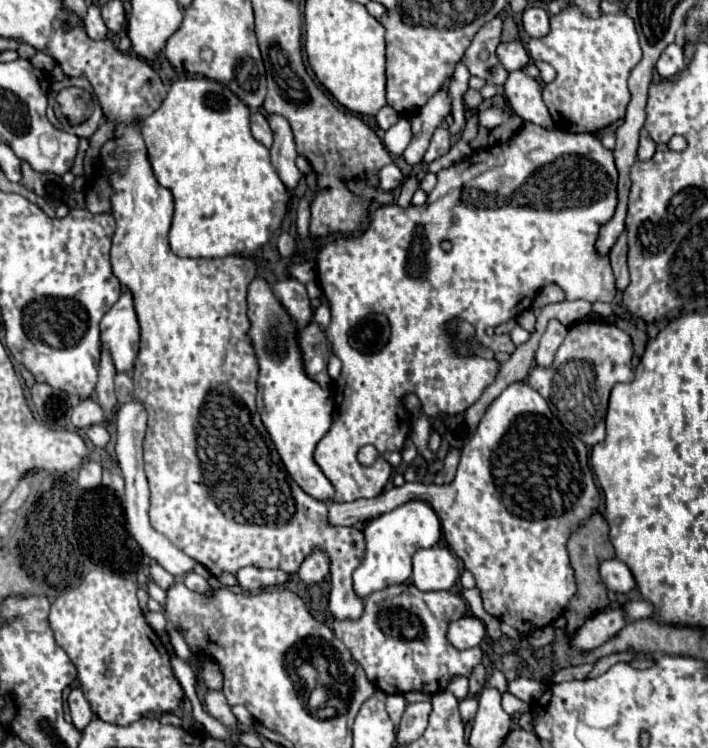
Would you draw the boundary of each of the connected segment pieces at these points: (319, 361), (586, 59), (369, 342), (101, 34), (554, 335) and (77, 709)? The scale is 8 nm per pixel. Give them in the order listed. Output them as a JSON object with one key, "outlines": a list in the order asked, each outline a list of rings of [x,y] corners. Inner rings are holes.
{"outlines":[[[[311,322],[309,328],[299,330],[299,344],[303,350],[307,376],[319,382],[323,388],[329,388],[327,364],[333,352],[331,352],[331,342],[325,336],[325,330],[317,322]]],[[[567,6],[557,16],[551,16],[551,32],[543,38],[533,38],[527,44],[529,56],[533,60],[549,62],[557,70],[557,78],[545,86],[543,100],[553,116],[553,122],[563,132],[597,132],[605,126],[615,124],[625,116],[625,106],[629,104],[627,78],[631,70],[639,64],[639,38],[633,20],[625,14],[601,14],[599,18],[583,16],[577,6]]],[[[369,314],[349,332],[349,344],[359,352],[377,354],[385,348],[391,336],[389,320],[383,314]]],[[[89,6],[89,10],[87,10],[87,16],[85,16],[85,28],[87,28],[87,32],[89,34],[97,34],[97,40],[103,40],[105,36],[107,36],[107,26],[105,26],[105,22],[103,22],[103,18],[101,18],[101,12],[99,12],[99,8],[97,6]]],[[[551,320],[549,326],[547,326],[547,332],[543,334],[543,338],[539,342],[539,350],[537,350],[537,356],[535,356],[537,366],[549,368],[553,364],[555,352],[561,346],[561,342],[563,342],[565,336],[567,336],[567,326],[563,326],[557,320]]],[[[73,688],[71,690],[67,702],[69,702],[69,712],[71,712],[73,726],[77,730],[83,730],[91,722],[91,718],[93,718],[93,712],[91,712],[89,702],[85,700],[85,696],[83,696],[83,692],[79,688]]]]}

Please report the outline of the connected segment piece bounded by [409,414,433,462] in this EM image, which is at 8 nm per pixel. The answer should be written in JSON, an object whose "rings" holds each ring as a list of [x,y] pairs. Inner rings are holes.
{"rings":[[[421,414],[421,418],[417,418],[417,420],[413,422],[413,426],[411,426],[411,436],[409,436],[409,438],[411,438],[413,444],[417,446],[419,454],[421,454],[427,462],[431,462],[431,460],[433,460],[433,452],[427,448],[429,422],[427,422],[427,416],[425,416],[425,414]]]}

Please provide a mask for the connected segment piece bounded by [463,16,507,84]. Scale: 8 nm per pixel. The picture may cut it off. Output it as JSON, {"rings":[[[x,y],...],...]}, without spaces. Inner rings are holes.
{"rings":[[[495,16],[475,34],[471,46],[463,54],[463,62],[467,64],[469,72],[473,76],[485,78],[489,84],[505,84],[507,80],[507,72],[501,68],[495,56],[495,48],[501,40],[501,30],[503,18]]]}

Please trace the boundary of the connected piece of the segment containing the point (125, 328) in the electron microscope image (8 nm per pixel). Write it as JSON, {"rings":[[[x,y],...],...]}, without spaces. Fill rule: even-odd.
{"rings":[[[129,290],[101,320],[101,350],[107,350],[117,372],[129,372],[139,352],[139,322]]]}

